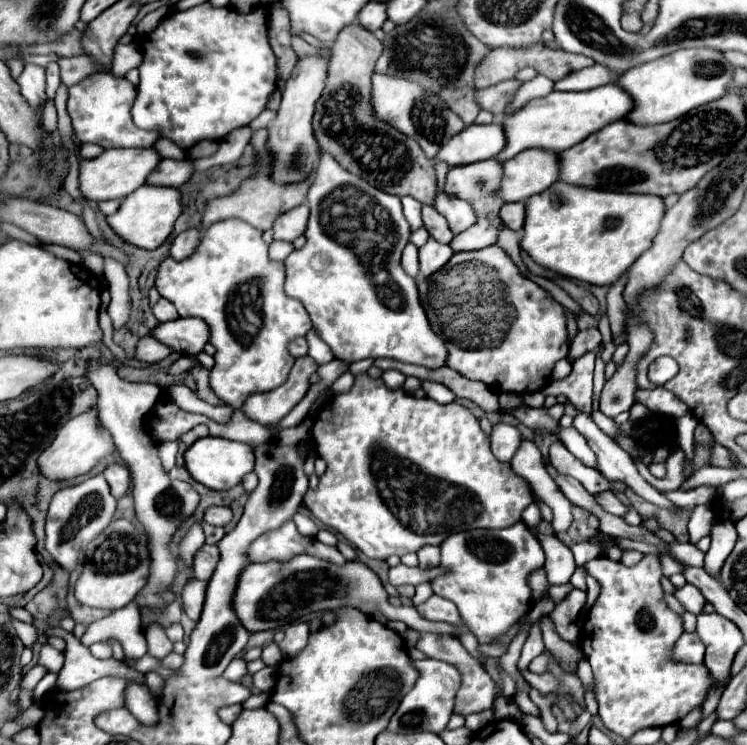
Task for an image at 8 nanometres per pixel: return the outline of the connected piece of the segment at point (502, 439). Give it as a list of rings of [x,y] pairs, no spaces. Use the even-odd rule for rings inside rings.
[[[502,421],[492,427],[490,439],[492,439],[492,453],[498,461],[510,461],[522,443],[520,431],[514,425]]]

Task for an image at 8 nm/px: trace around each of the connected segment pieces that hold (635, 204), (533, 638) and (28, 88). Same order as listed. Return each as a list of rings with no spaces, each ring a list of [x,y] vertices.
[[[556,181],[552,189],[546,189],[544,193],[538,193],[536,197],[530,197],[526,201],[526,221],[524,221],[524,235],[520,245],[544,269],[592,285],[612,285],[630,269],[630,265],[644,251],[652,247],[652,241],[660,229],[660,221],[664,213],[666,213],[664,199],[656,195],[588,189],[588,187]]]
[[[534,623],[534,625],[532,625],[532,631],[530,631],[530,637],[528,637],[528,641],[524,643],[522,655],[520,655],[520,659],[518,659],[518,671],[520,671],[520,675],[522,675],[522,671],[528,669],[530,661],[532,661],[536,655],[540,655],[542,651],[544,651],[542,633],[540,633],[538,623]]]
[[[34,63],[25,64],[18,79],[21,94],[28,99],[28,103],[33,108],[40,106],[44,103],[46,95],[44,95],[44,85],[46,85],[46,69]]]

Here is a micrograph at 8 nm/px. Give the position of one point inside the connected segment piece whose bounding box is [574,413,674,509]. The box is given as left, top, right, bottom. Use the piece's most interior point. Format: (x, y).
(616, 464)

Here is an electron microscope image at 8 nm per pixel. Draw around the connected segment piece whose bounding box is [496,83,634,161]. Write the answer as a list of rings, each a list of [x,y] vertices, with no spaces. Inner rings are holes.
[[[608,83],[596,89],[580,91],[580,93],[562,93],[554,91],[546,97],[532,99],[526,107],[516,111],[514,115],[506,115],[504,125],[506,125],[506,137],[508,145],[498,161],[512,159],[512,155],[518,155],[524,149],[530,147],[540,147],[540,149],[550,149],[550,151],[566,151],[574,147],[576,143],[584,141],[590,133],[600,131],[608,123],[624,119],[630,111],[634,109],[634,99],[630,97],[628,91],[624,91],[616,83]]]

